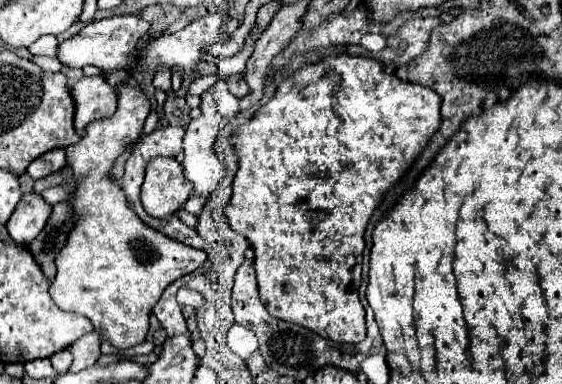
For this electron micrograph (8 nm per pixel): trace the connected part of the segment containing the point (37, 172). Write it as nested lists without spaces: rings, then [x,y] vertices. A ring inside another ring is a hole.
[[[55,148],[55,150],[49,150],[45,154],[41,154],[37,160],[31,162],[31,166],[27,168],[27,174],[33,178],[33,180],[41,180],[49,174],[55,174],[59,170],[63,170],[67,166],[67,156],[65,156],[65,150],[63,148]]]

